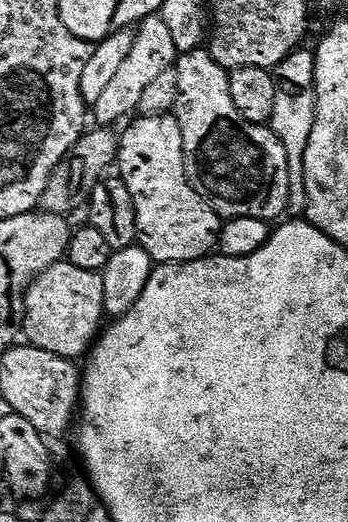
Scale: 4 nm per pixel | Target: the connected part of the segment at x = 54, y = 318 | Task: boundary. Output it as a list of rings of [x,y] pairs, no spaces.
[[[66,261],[54,263],[42,271],[31,282],[21,302],[25,305],[21,331],[27,334],[26,342],[37,349],[57,353],[57,357],[82,360],[90,352],[104,326],[105,285],[102,274],[89,269],[77,269],[77,265]]]

